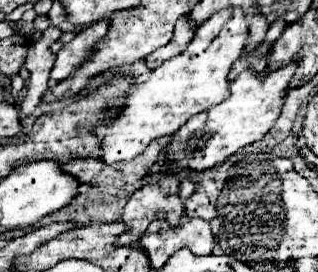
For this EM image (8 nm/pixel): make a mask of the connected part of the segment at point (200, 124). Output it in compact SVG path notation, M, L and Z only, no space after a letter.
M290 61L288 65L284 65L282 69L278 71L266 71L264 75L262 73L254 73L254 71L244 71L242 75L238 75L232 85L230 85L230 97L218 105L214 105L214 109L208 109L208 111L202 111L198 115L194 115L182 129L178 129L176 137L174 137L174 143L170 143L164 151L166 159L170 159L170 153L174 153L174 161L170 165L170 171L176 173L180 169L206 169L206 167L214 167L218 163L222 163L224 159L228 159L230 155L234 155L240 147L246 147L258 139L262 139L272 127L274 123L278 121L280 113L282 113L282 107L284 107L284 101L286 101L286 95L288 95L288 83L290 79L294 77L296 73L296 65L298 61Z

